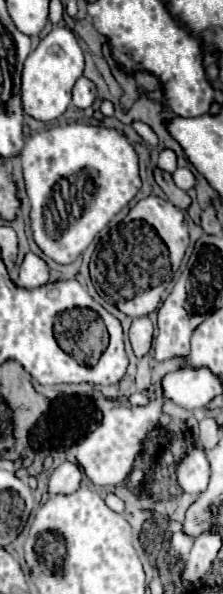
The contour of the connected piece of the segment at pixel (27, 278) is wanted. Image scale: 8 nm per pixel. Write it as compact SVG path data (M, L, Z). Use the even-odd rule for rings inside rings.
M28 253L20 265L20 277L18 277L16 285L22 289L34 289L34 287L44 285L46 281L48 281L46 263L38 255Z

